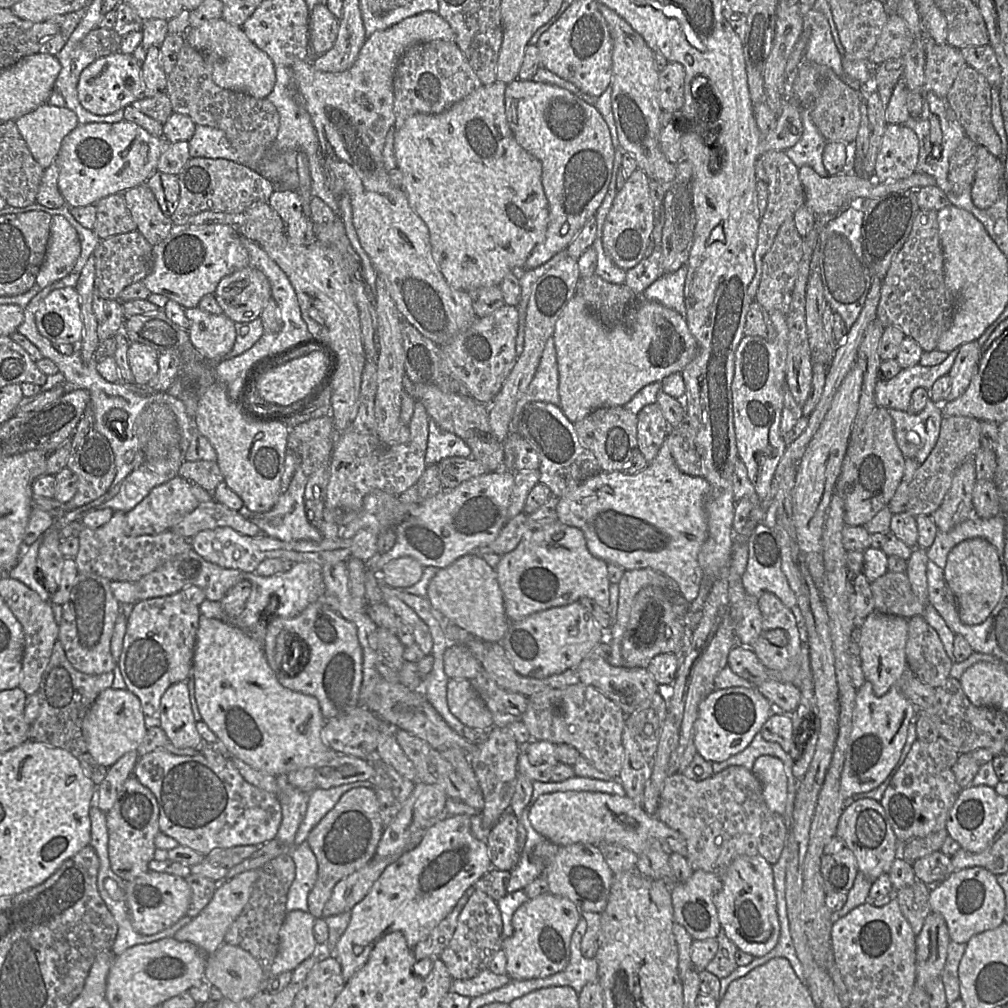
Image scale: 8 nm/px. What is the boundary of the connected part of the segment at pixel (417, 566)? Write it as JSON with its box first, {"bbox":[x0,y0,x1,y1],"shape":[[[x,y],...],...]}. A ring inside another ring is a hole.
{"bbox":[378,556,424,589],"shape":[[[404,556],[391,560],[378,574],[380,583],[393,589],[404,589],[416,584],[422,577],[424,566],[416,559]]]}

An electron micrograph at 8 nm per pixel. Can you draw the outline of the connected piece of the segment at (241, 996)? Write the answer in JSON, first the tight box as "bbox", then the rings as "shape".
{"bbox":[204,943,265,1002],"shape":[[[223,943],[213,954],[208,956],[204,980],[211,987],[217,988],[223,998],[237,1002],[250,1000],[264,989],[265,973],[249,952],[238,946]]]}

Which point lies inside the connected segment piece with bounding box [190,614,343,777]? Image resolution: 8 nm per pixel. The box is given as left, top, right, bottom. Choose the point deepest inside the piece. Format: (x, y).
(273, 729)

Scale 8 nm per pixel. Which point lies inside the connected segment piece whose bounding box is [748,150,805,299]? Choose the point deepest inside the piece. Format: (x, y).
(786, 195)

